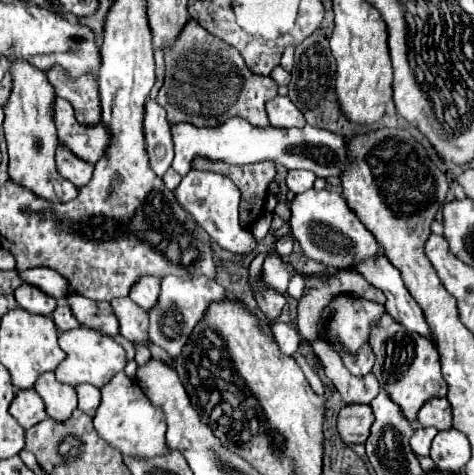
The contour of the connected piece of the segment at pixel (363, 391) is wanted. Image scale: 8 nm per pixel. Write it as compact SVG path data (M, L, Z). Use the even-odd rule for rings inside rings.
M322 342L322 354L320 364L324 366L326 376L332 380L336 390L340 392L344 404L370 404L374 396L380 392L378 380L372 376L372 372L364 378L356 378L348 372L348 368L342 364L336 352L330 350L328 344Z

